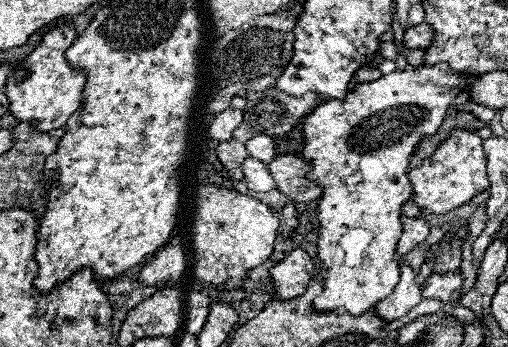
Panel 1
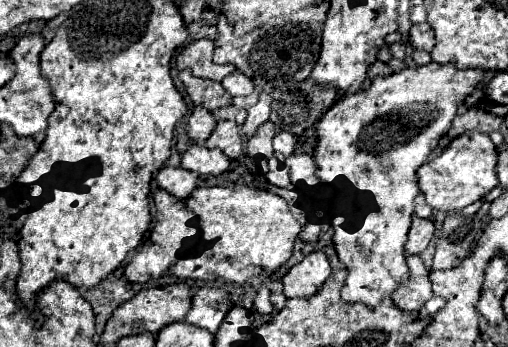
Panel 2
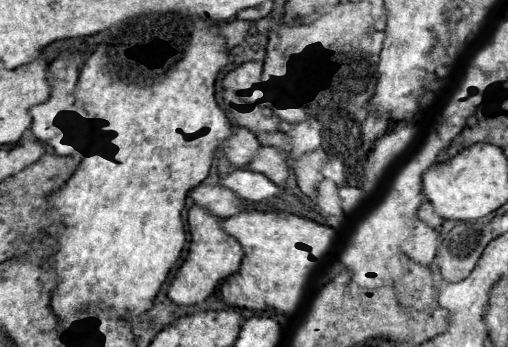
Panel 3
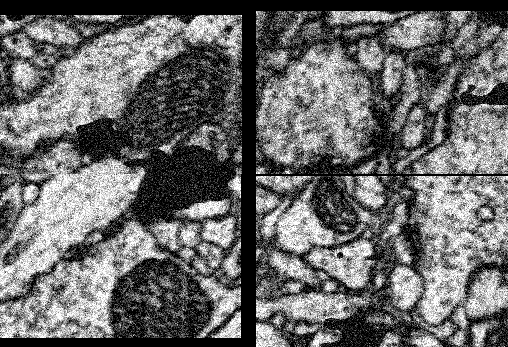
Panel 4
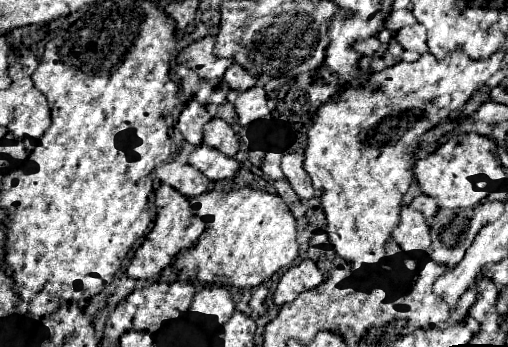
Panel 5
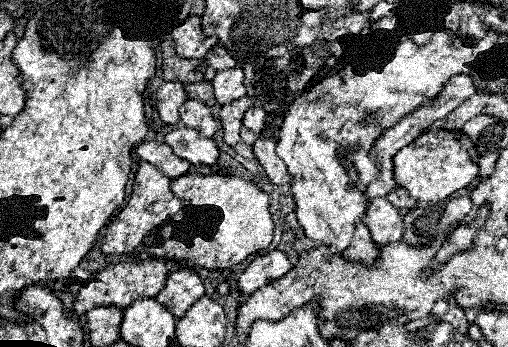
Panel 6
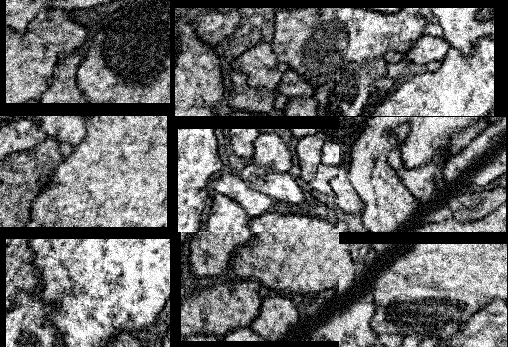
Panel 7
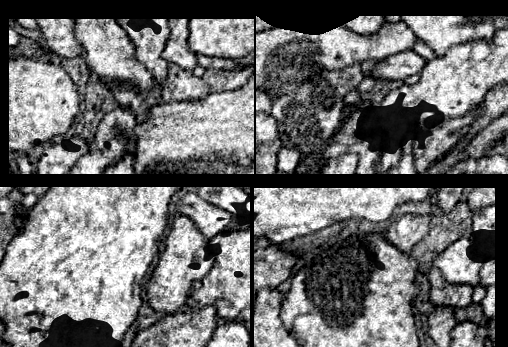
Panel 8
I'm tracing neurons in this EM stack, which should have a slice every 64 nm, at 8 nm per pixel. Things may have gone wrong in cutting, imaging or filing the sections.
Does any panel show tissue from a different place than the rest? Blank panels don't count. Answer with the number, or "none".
4

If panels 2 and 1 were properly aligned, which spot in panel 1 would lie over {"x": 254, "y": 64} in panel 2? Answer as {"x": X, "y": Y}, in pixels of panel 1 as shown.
{"x": 223, "y": 65}

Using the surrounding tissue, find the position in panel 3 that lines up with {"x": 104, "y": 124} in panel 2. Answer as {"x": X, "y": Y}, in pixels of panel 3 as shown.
{"x": 145, "y": 144}

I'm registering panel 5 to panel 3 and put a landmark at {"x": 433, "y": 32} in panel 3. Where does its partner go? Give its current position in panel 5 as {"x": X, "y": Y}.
{"x": 377, "y": 0}

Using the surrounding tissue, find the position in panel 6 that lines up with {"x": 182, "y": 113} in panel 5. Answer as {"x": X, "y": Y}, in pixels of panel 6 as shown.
{"x": 162, "y": 93}

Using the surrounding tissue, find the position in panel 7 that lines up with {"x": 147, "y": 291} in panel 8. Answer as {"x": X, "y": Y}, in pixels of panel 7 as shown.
{"x": 185, "y": 250}

